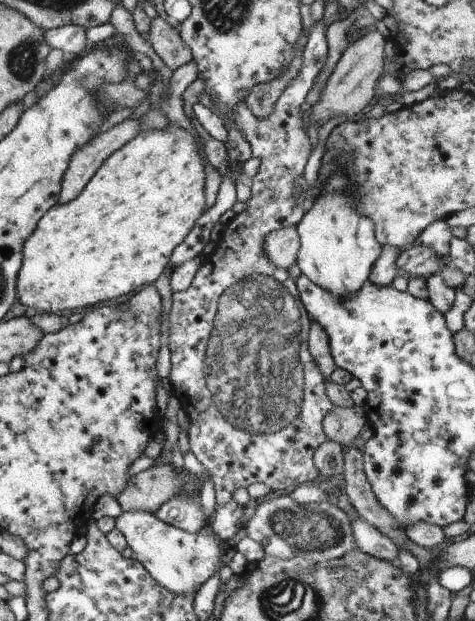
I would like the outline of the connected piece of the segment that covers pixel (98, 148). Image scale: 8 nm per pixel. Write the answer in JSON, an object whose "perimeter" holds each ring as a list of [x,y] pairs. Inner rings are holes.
{"perimeter":[[[124,119],[80,147],[70,157],[68,168],[64,171],[57,204],[66,204],[78,197],[82,187],[107,157],[137,135],[139,124],[139,119]]]}

